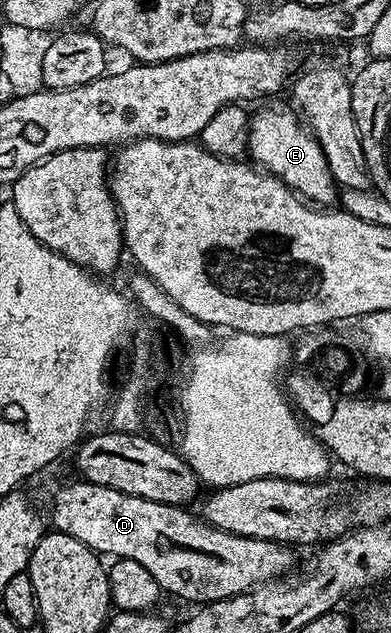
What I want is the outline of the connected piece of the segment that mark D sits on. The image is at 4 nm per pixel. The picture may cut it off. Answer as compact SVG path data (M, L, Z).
M84 481L65 483L49 499L52 526L65 535L83 541L102 557L134 559L155 577L166 596L190 599L193 605L214 603L235 597L254 587L290 574L293 567L292 546L232 535L195 517L181 505L170 505L119 493Z

